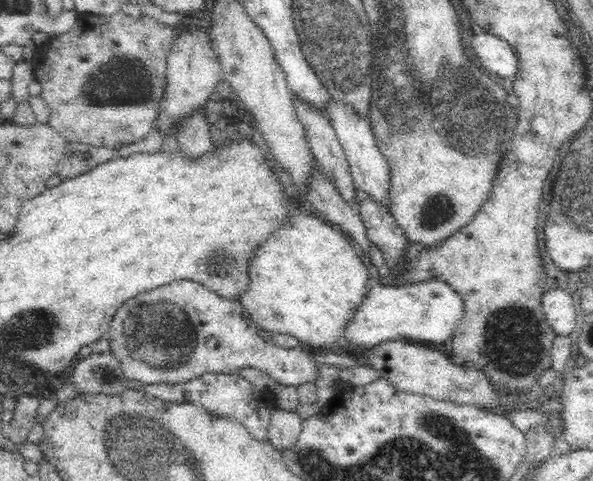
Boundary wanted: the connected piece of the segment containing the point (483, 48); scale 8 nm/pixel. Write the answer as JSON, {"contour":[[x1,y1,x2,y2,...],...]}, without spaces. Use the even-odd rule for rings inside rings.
{"contour":[[487,31,473,37,473,55,480,64,499,77,516,78,520,68,516,50,505,39]]}

